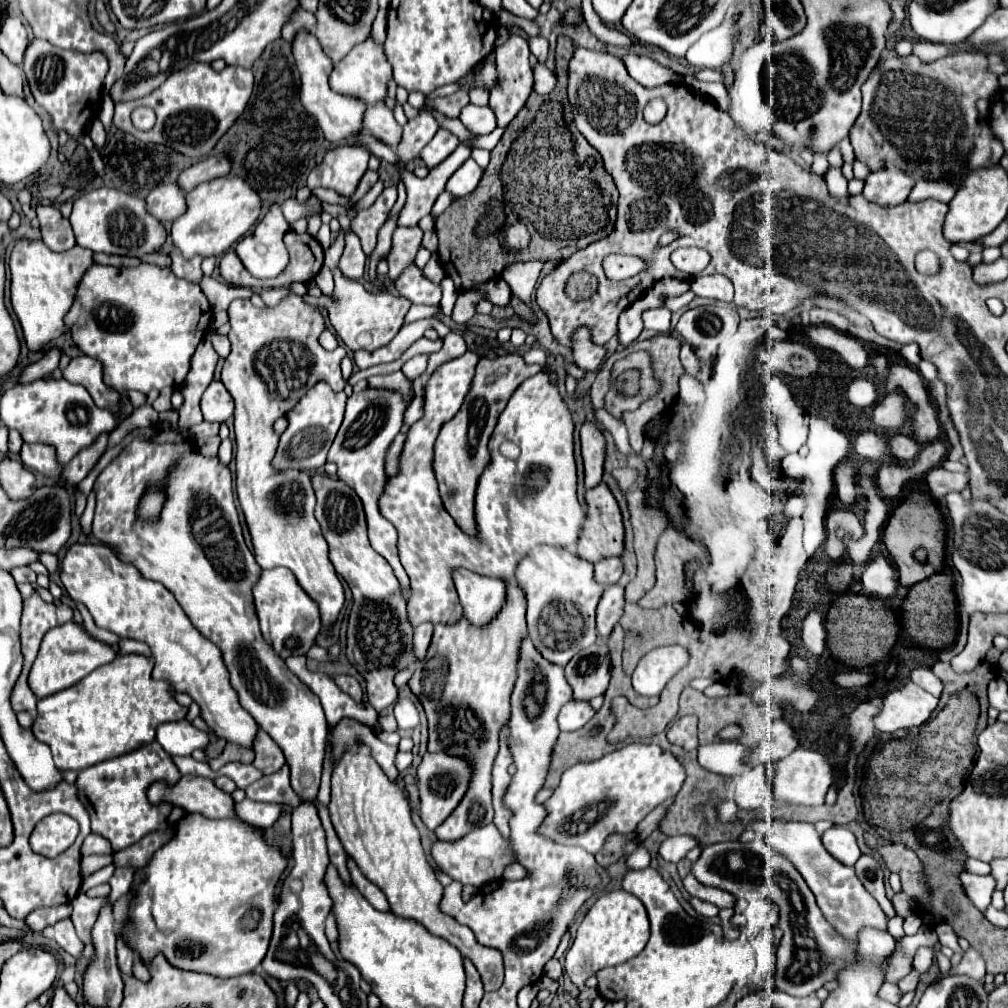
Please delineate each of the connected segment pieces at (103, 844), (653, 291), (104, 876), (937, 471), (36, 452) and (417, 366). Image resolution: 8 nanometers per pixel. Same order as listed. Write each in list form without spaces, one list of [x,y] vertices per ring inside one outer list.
[[[90,834],[82,844],[82,854],[84,856],[88,856],[88,854],[112,854],[112,850],[110,850],[110,844],[104,838]]]
[[[664,278],[664,280],[658,280],[652,288],[648,288],[645,296],[634,302],[634,304],[628,307],[630,312],[638,312],[640,316],[641,312],[649,308],[662,308],[664,302],[672,296],[680,296],[684,292],[690,290],[690,282],[688,280],[678,280],[678,278]]]
[[[106,866],[106,868],[94,872],[92,876],[84,878],[84,882],[82,882],[82,886],[80,886],[80,892],[86,892],[86,890],[90,890],[92,886],[98,886],[98,884],[106,884],[106,882],[112,878],[114,870],[116,870],[116,866]]]
[[[934,468],[928,476],[926,482],[930,486],[930,494],[940,500],[948,492],[962,492],[968,486],[968,474],[952,474],[944,468]]]
[[[22,444],[20,458],[26,468],[50,476],[54,480],[60,478],[62,466],[56,462],[54,448],[50,448],[48,444]]]
[[[420,354],[420,356],[414,356],[412,360],[408,360],[404,366],[402,366],[402,372],[408,380],[414,380],[418,378],[428,366],[428,354]]]

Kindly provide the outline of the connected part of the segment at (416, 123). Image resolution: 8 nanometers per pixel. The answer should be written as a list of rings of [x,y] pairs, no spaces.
[[[422,112],[416,118],[408,120],[408,124],[404,126],[402,144],[396,148],[396,154],[400,156],[400,160],[410,162],[412,158],[416,158],[420,154],[420,150],[434,138],[438,128],[440,126],[438,126],[436,118],[428,112]]]

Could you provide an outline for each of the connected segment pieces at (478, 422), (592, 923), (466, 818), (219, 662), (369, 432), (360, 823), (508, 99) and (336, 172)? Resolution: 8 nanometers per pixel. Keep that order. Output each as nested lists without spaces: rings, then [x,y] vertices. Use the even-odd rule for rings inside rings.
[[[508,354],[500,356],[496,360],[488,360],[482,356],[478,362],[478,374],[474,378],[474,388],[470,390],[470,396],[466,396],[466,404],[462,404],[460,412],[442,426],[442,432],[434,446],[434,472],[436,480],[440,484],[440,496],[444,502],[444,508],[448,514],[456,520],[456,524],[468,534],[476,534],[476,520],[474,520],[474,496],[476,496],[476,484],[490,462],[488,454],[488,440],[494,432],[494,426],[498,422],[500,412],[506,408],[510,396],[514,390],[530,376],[534,376],[538,370],[542,370],[536,364],[526,364],[520,354]]]
[[[612,890],[600,896],[584,916],[578,934],[566,952],[566,972],[572,978],[572,982],[578,986],[578,1004],[583,1000],[594,1000],[599,995],[597,989],[585,985],[592,974],[596,974],[606,966],[618,966],[634,958],[644,950],[648,938],[650,938],[648,914],[644,904],[636,896],[628,894],[626,890]]]
[[[506,582],[506,604],[486,626],[474,626],[466,618],[460,618],[454,624],[434,626],[432,644],[408,682],[428,716],[428,750],[466,756],[474,764],[474,778],[462,804],[436,830],[440,840],[460,840],[468,832],[494,820],[490,772],[498,752],[502,720],[510,714],[510,694],[514,690],[516,664],[526,634],[524,590],[516,582]]]
[[[72,544],[60,564],[60,578],[70,598],[86,604],[98,628],[150,646],[154,658],[152,676],[170,682],[176,692],[188,692],[200,704],[202,718],[216,736],[252,748],[258,734],[256,720],[238,704],[218,646],[194,628],[172,592],[158,582],[142,578],[130,564],[122,564],[104,544]]]
[[[368,388],[360,394],[352,394],[346,404],[346,416],[340,426],[340,432],[336,434],[336,440],[328,452],[328,462],[338,464],[338,478],[344,480],[350,488],[354,488],[354,492],[360,496],[364,510],[366,510],[370,544],[392,566],[404,592],[408,590],[410,584],[408,584],[408,574],[404,572],[404,568],[398,560],[398,548],[396,548],[398,534],[396,534],[396,528],[380,514],[378,498],[382,496],[386,480],[388,480],[388,476],[384,472],[386,452],[404,424],[404,412],[406,412],[408,404],[412,402],[412,398],[414,398],[414,394],[402,396],[400,392],[382,390],[382,388],[380,390]]]
[[[364,744],[350,750],[336,762],[332,772],[332,800],[328,804],[328,810],[344,850],[356,860],[364,876],[386,894],[392,912],[396,916],[420,922],[430,934],[454,944],[462,956],[474,962],[476,970],[482,976],[484,990],[498,990],[504,980],[502,954],[494,948],[478,946],[472,930],[458,924],[452,916],[440,912],[438,904],[444,888],[436,880],[432,866],[424,856],[418,830],[410,816],[406,792],[398,784],[398,780],[390,780],[382,772],[370,748],[366,748]]]
[[[518,36],[508,38],[500,48],[496,48],[496,64],[498,64],[500,84],[498,84],[498,88],[494,88],[490,92],[488,106],[495,114],[498,127],[506,127],[512,122],[512,118],[520,112],[520,108],[526,104],[526,100],[532,92],[532,68],[528,64],[528,58],[530,58],[528,44],[526,44],[526,40],[522,40]]]
[[[356,146],[332,148],[324,156],[324,162],[316,168],[320,186],[350,196],[368,168],[368,158],[370,152],[364,148],[356,148]]]

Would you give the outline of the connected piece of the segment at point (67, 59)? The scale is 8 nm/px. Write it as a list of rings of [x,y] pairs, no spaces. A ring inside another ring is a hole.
[[[36,38],[26,48],[22,70],[30,82],[32,96],[52,116],[54,128],[64,130],[72,140],[78,140],[78,136],[86,134],[86,126],[98,116],[104,76],[108,72],[106,56],[100,52],[82,54],[74,50],[60,50],[50,46],[50,42]]]

